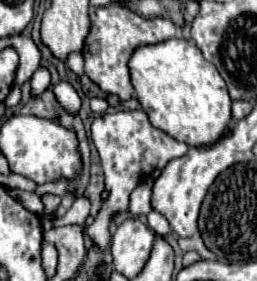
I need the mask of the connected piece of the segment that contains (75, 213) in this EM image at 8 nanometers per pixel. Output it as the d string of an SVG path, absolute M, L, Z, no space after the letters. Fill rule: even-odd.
M79 197L79 199L71 205L71 209L65 213L65 217L54 221L49 221L42 217L43 230L48 231L50 228L71 225L71 223L79 223L79 225L81 225L81 223L89 217L89 207L91 207L91 203L89 203L85 197Z

